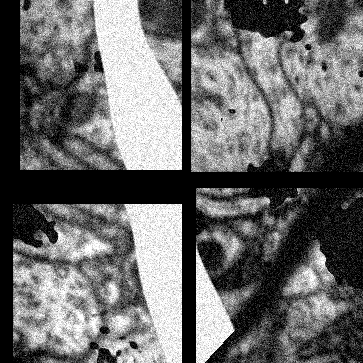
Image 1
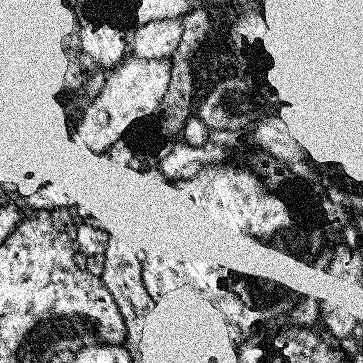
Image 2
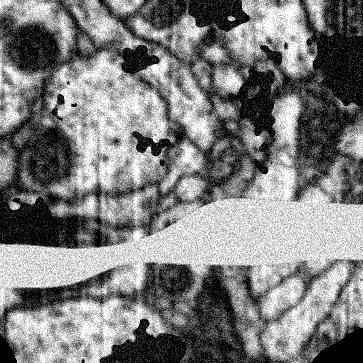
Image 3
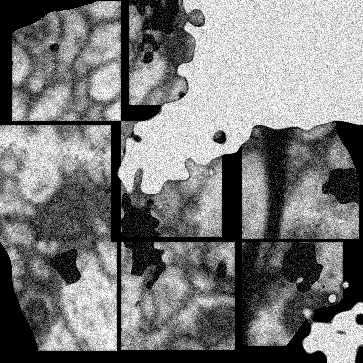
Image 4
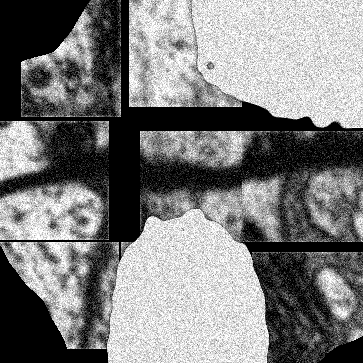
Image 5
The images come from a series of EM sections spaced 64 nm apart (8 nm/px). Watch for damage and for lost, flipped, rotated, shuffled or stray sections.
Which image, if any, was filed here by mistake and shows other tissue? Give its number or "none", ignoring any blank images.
5

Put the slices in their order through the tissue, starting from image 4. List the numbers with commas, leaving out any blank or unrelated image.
4, 3, 2, 1

